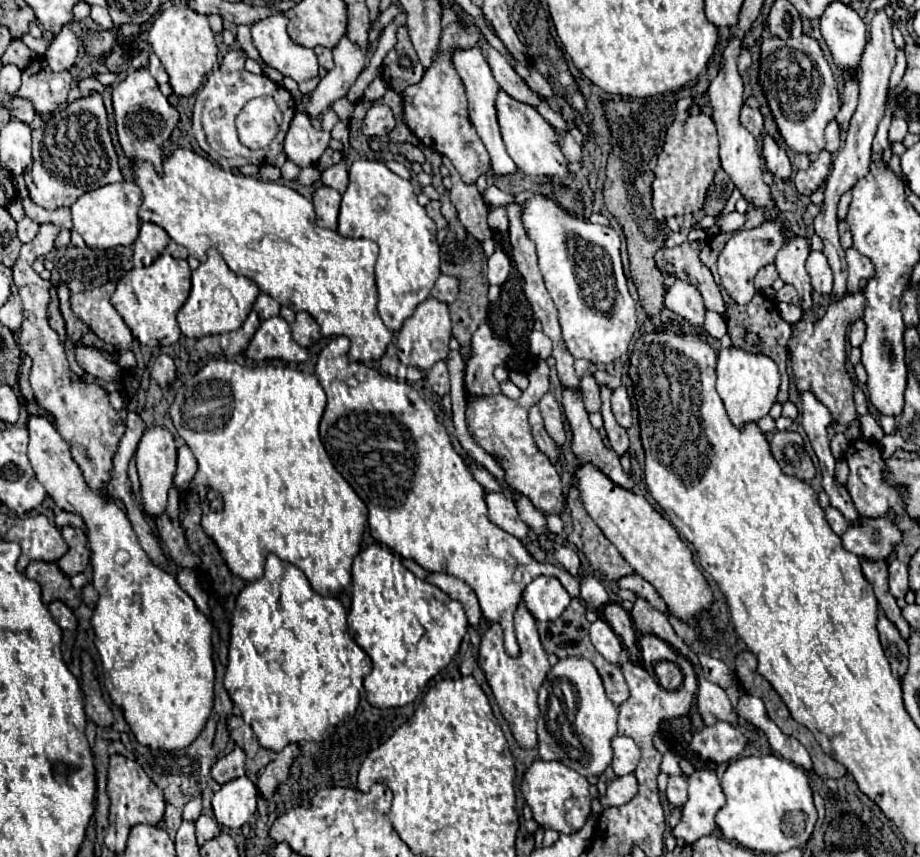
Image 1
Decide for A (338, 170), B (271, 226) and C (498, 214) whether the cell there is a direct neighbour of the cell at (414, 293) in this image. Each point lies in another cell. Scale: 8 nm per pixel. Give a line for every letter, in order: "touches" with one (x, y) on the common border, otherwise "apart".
A: touches (348, 180)
B: touches (374, 275)
C: apart

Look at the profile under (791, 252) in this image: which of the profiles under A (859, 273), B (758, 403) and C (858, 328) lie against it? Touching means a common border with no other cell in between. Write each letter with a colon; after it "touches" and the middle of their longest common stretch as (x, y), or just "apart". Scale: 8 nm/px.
A: apart
B: apart
C: apart

